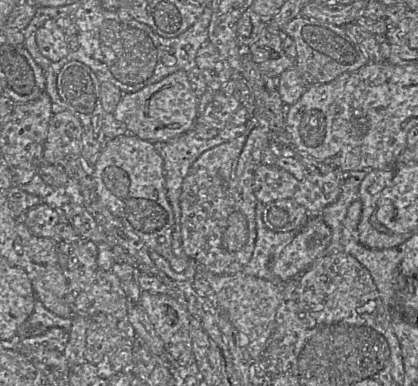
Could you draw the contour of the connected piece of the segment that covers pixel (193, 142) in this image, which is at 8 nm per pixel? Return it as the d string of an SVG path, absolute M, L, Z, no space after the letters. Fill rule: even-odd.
M250 122L228 123L212 138L202 138L195 130L181 137L160 144L159 150L166 167L166 195L175 215L180 209L180 190L196 160L207 150L239 135L250 128Z

